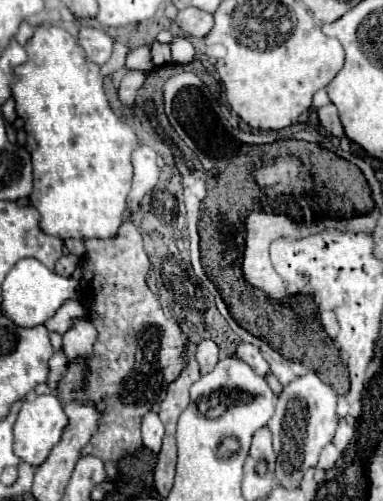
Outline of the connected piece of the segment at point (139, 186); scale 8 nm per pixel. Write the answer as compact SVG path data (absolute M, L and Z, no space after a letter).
M140 145L132 153L132 167L134 167L134 179L130 189L132 205L128 205L128 213L134 213L142 201L144 195L148 195L156 183L158 183L158 165L156 165L156 151L148 145Z

